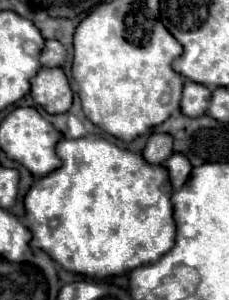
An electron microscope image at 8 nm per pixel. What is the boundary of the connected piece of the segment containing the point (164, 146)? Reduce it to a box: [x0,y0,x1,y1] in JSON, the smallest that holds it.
[143,134,173,164]

